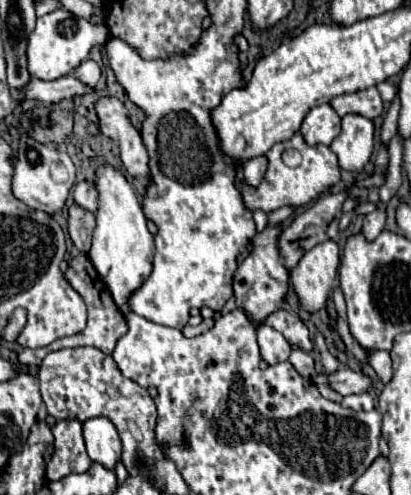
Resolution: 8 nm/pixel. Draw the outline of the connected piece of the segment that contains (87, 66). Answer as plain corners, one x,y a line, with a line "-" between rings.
85,59
85,61
73,71
73,75
75,75
81,83
85,83
85,85
89,85
89,87
95,87
97,81
99,81
99,77
101,77
101,69
99,69
99,65
97,65
93,59

